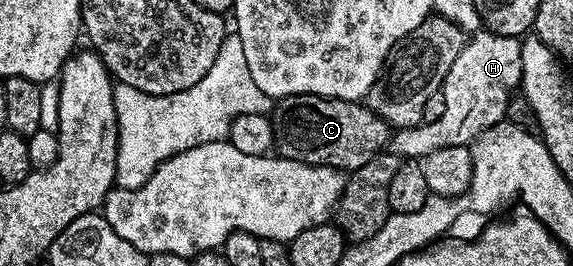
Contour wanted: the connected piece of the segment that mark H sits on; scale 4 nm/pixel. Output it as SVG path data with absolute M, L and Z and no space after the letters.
M489 31L473 34L467 40L464 51L456 55L456 63L452 63L452 71L448 71L442 84L444 115L433 123L397 130L391 136L389 152L398 159L421 159L432 151L440 151L440 147L470 145L484 131L506 121L506 108L521 83L522 41Z

